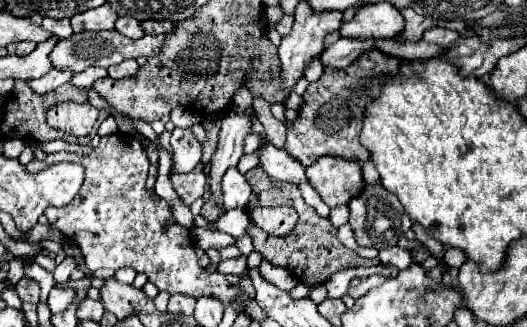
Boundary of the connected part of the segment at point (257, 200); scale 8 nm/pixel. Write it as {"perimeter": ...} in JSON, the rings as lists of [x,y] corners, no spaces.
{"perimeter":[[[254,167],[246,173],[246,179],[248,183],[252,185],[252,197],[250,197],[250,203],[248,207],[258,207],[258,205],[292,205],[300,219],[298,219],[298,227],[288,235],[288,237],[270,237],[270,239],[258,239],[256,237],[256,227],[250,225],[248,227],[248,235],[252,237],[254,241],[254,249],[258,253],[262,253],[272,265],[276,267],[284,267],[288,271],[292,271],[300,283],[304,283],[306,287],[314,287],[314,285],[320,285],[324,281],[328,281],[328,277],[340,269],[350,269],[350,267],[372,267],[372,265],[380,265],[380,259],[364,259],[360,257],[358,253],[354,253],[352,249],[344,247],[338,237],[336,237],[336,227],[330,223],[330,219],[324,219],[320,217],[310,205],[304,203],[302,195],[292,189],[292,191],[282,191],[280,187],[272,187],[272,179],[260,169],[260,167]]]}

